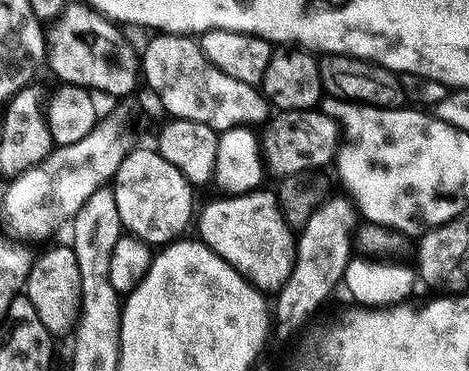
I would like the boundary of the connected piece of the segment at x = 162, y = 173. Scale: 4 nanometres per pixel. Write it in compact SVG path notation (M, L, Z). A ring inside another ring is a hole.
M134 147L119 166L116 173L111 179L111 187L115 194L115 203L119 210L119 218L121 219L121 227L128 235L138 236L150 246L164 246L180 237L185 227L190 227L191 221L195 216L195 208L193 212L193 192L194 185L189 183L187 178L183 178L183 174L179 174L179 170L175 170L175 166L171 166L171 162L167 162L167 158L163 158L152 147L140 148Z

